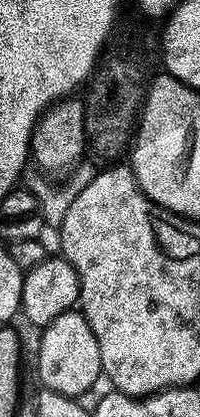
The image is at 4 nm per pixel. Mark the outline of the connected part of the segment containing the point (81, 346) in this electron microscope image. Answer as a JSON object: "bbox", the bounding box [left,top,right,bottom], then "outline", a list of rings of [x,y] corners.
{"bbox":[36,309,101,399],"outline":[[[75,309],[67,310],[58,316],[49,326],[43,327],[40,338],[40,355],[36,358],[36,366],[40,369],[40,386],[64,394],[68,398],[79,399],[96,381],[101,381],[100,353],[98,340],[94,340],[94,332],[84,315]]]}

